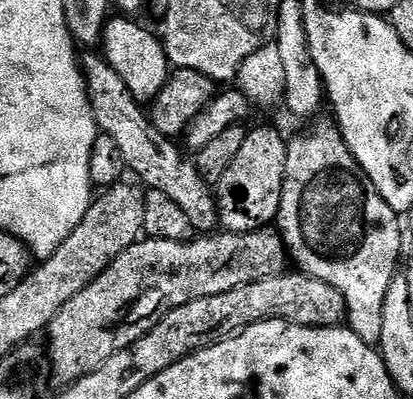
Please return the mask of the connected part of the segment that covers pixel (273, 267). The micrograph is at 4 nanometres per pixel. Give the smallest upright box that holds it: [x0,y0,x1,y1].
[48,230,287,381]

